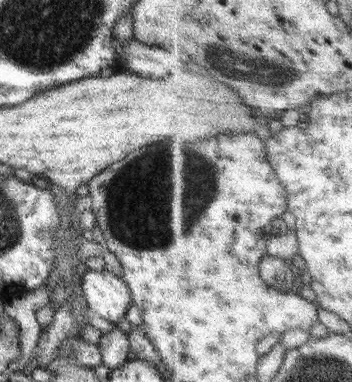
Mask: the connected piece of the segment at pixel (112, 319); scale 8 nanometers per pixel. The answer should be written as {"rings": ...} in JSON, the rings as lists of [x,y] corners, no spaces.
{"rings":[[[106,270],[83,273],[81,289],[86,306],[109,324],[118,325],[133,304],[127,284]]]}

